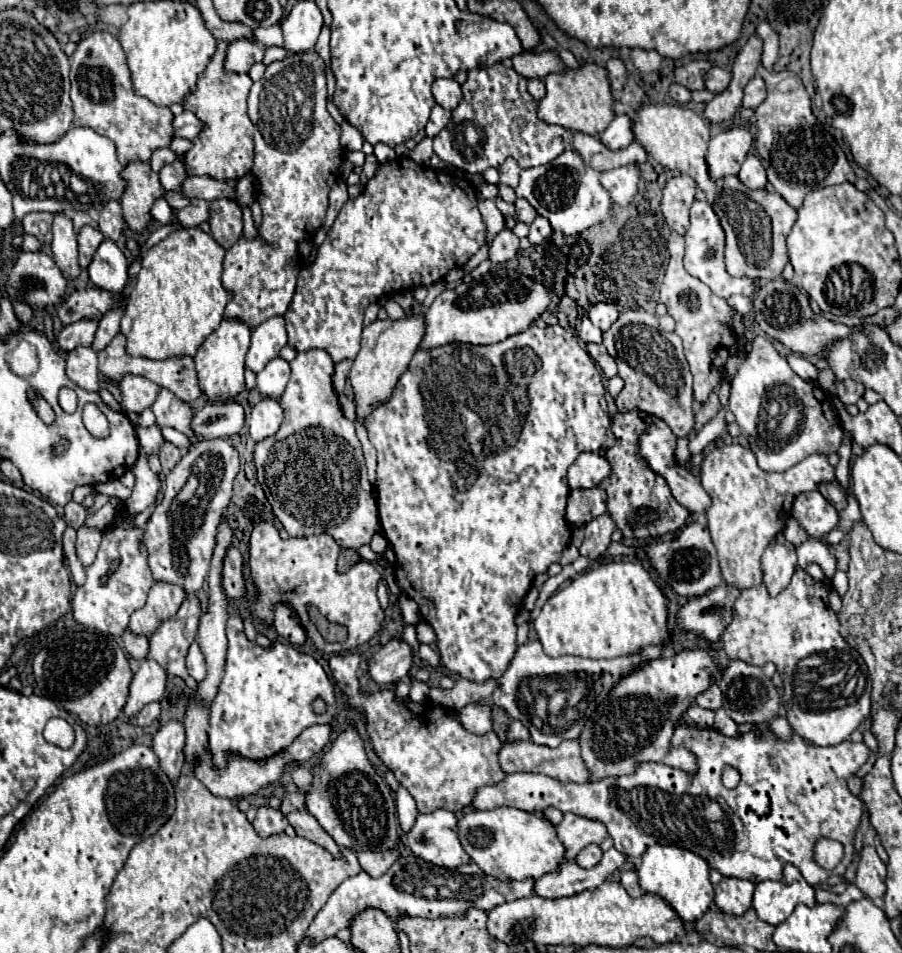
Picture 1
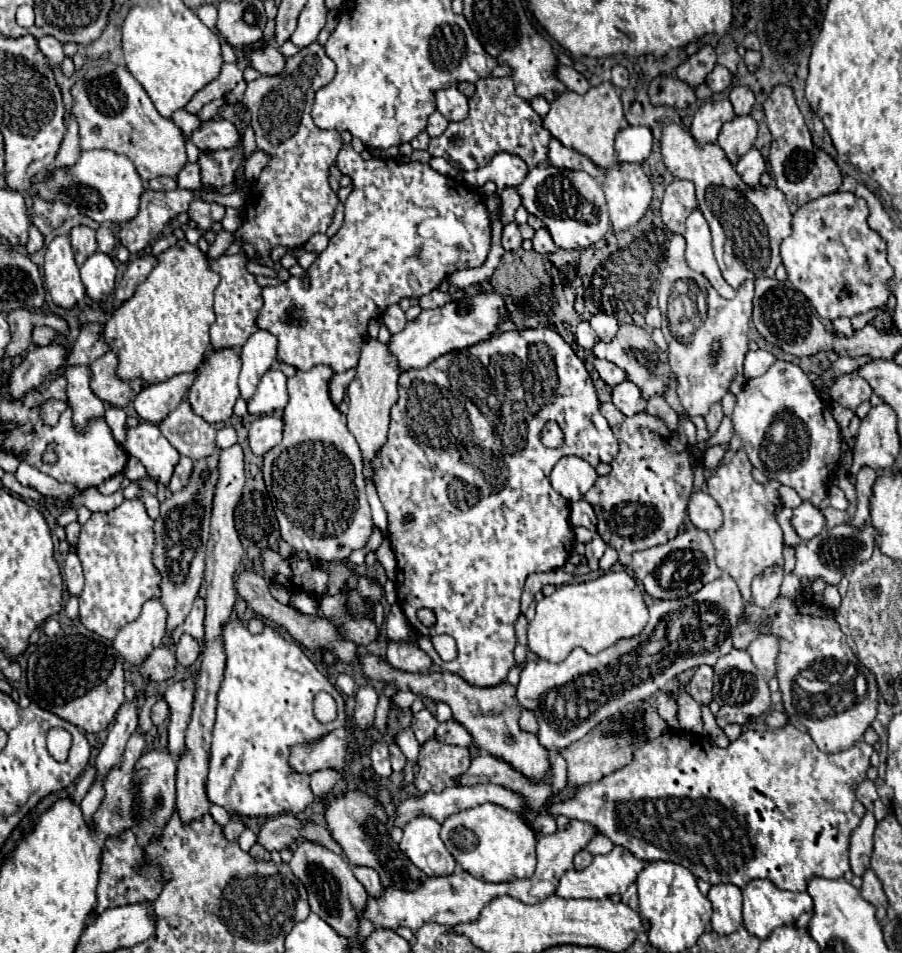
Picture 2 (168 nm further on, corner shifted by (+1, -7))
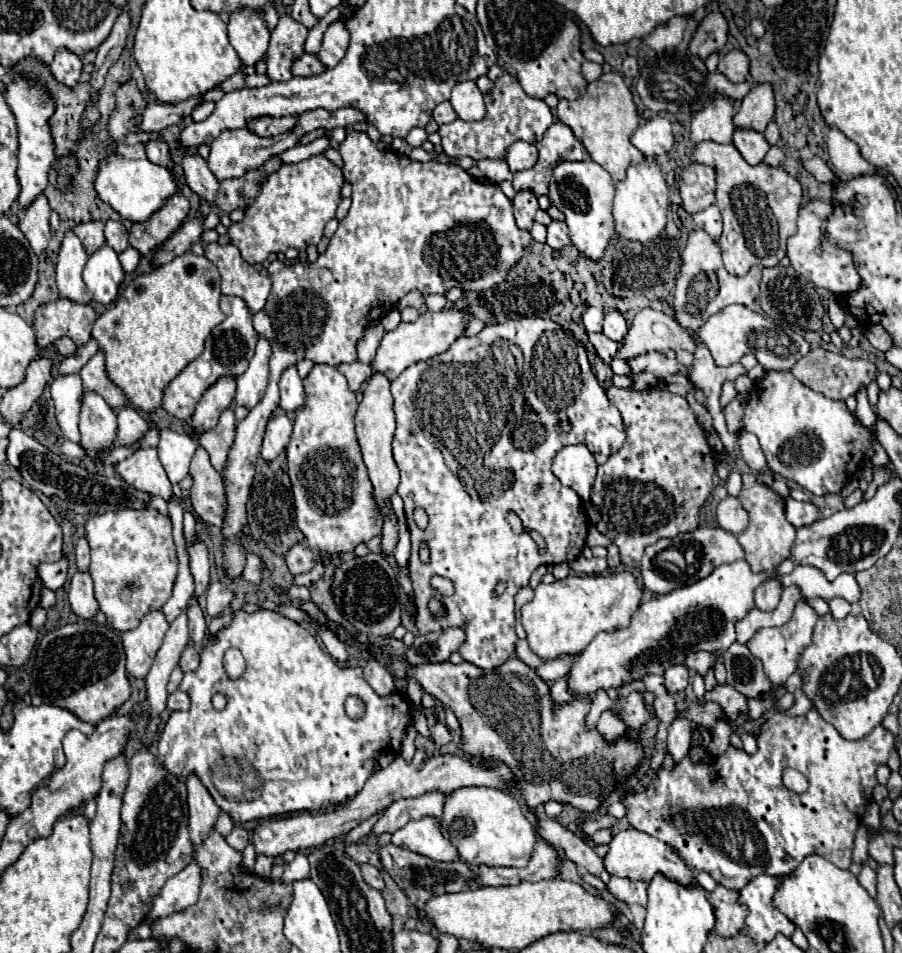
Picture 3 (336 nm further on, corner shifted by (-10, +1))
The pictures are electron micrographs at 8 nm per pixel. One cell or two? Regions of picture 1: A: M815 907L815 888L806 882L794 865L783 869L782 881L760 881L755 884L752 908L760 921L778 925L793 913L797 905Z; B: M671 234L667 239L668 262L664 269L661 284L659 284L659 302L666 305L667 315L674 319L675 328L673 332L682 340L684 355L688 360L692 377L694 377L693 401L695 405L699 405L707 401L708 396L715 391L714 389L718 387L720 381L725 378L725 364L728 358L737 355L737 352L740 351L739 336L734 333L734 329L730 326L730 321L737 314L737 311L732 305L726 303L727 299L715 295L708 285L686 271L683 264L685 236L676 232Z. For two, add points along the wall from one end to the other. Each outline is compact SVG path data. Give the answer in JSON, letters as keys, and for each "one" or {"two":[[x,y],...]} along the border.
{"A":"one","B":"one"}

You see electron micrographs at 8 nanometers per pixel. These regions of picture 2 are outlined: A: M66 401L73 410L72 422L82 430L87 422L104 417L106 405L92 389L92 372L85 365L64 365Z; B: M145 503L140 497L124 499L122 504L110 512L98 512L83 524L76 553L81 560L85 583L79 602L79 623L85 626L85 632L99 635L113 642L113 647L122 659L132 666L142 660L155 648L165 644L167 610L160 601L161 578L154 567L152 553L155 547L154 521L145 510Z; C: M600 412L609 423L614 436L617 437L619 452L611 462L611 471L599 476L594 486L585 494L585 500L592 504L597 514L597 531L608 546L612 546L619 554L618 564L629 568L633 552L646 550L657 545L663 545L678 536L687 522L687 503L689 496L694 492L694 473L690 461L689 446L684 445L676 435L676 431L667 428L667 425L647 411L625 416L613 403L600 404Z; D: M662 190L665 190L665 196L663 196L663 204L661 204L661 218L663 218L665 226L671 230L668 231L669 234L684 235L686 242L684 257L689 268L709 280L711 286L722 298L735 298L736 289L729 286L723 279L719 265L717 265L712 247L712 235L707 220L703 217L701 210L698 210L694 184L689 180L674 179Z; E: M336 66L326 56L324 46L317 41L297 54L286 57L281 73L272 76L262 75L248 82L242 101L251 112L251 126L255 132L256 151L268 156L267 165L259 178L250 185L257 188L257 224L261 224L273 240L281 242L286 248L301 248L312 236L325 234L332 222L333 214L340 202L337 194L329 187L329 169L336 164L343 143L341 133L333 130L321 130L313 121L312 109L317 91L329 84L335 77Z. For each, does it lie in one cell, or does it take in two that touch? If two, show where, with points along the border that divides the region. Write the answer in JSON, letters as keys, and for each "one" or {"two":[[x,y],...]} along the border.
{"A":"one","B":{"two":[[159,597],[151,597],[141,607],[140,613],[129,621],[114,636],[113,640]]},"C":"one","D":{"two":[[697,209],[686,218],[684,235]]},"E":"one"}

